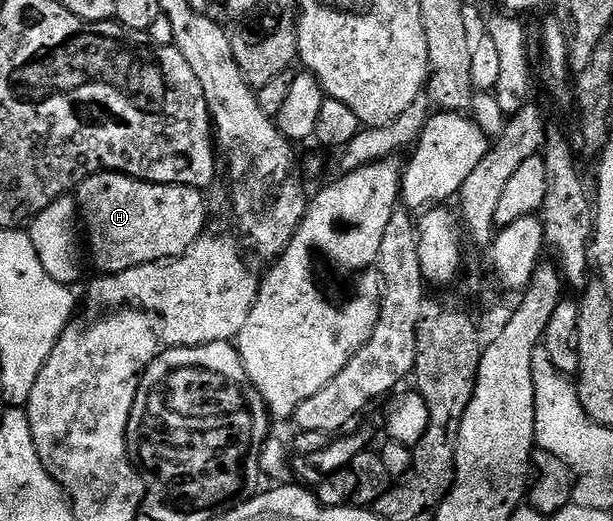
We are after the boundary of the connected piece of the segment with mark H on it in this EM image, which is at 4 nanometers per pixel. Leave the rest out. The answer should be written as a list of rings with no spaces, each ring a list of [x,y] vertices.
[[[105,171],[90,175],[77,185],[74,196],[86,234],[87,252],[88,249],[92,252],[93,263],[104,275],[181,257],[206,232],[205,194],[189,185],[163,185],[142,177]]]

